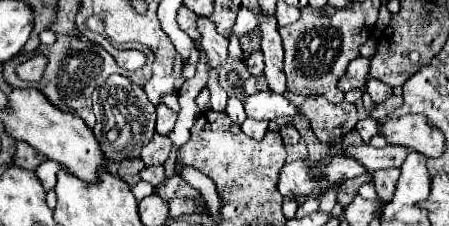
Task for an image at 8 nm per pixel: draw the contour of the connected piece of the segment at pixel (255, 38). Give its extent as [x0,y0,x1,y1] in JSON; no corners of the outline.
[239,27,261,61]

